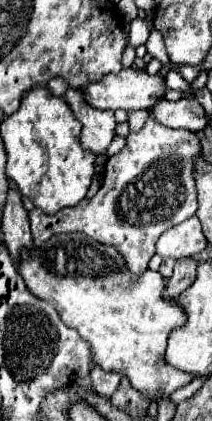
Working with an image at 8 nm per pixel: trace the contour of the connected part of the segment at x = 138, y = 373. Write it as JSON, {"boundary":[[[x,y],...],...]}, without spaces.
{"boundary":[[[64,233],[34,249],[34,255],[24,253],[20,275],[36,297],[58,309],[64,325],[76,329],[90,343],[96,365],[126,375],[148,401],[158,403],[194,379],[164,361],[166,339],[172,329],[186,325],[186,313],[178,301],[164,299],[166,281],[160,273],[148,269],[140,277],[132,277],[112,245],[98,243],[82,233]]]}

